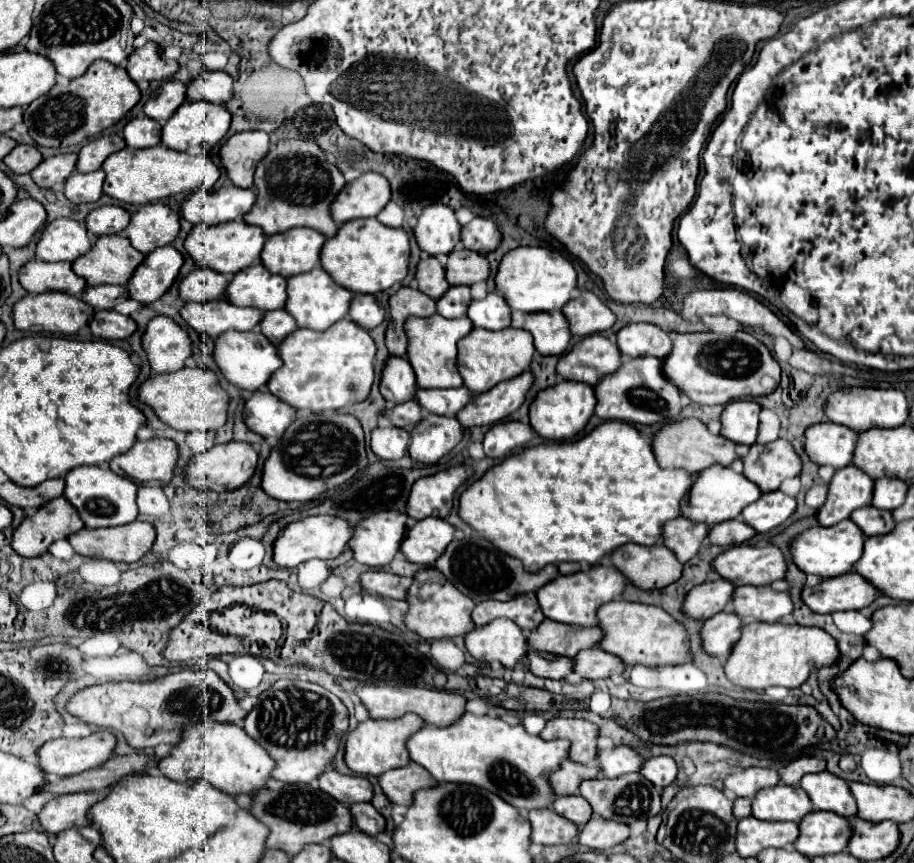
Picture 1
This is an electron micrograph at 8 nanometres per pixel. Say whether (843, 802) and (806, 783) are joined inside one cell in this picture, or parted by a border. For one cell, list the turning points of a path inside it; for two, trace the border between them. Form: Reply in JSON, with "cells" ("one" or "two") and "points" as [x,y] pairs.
{"cells":"one","points":[[826,794]]}

